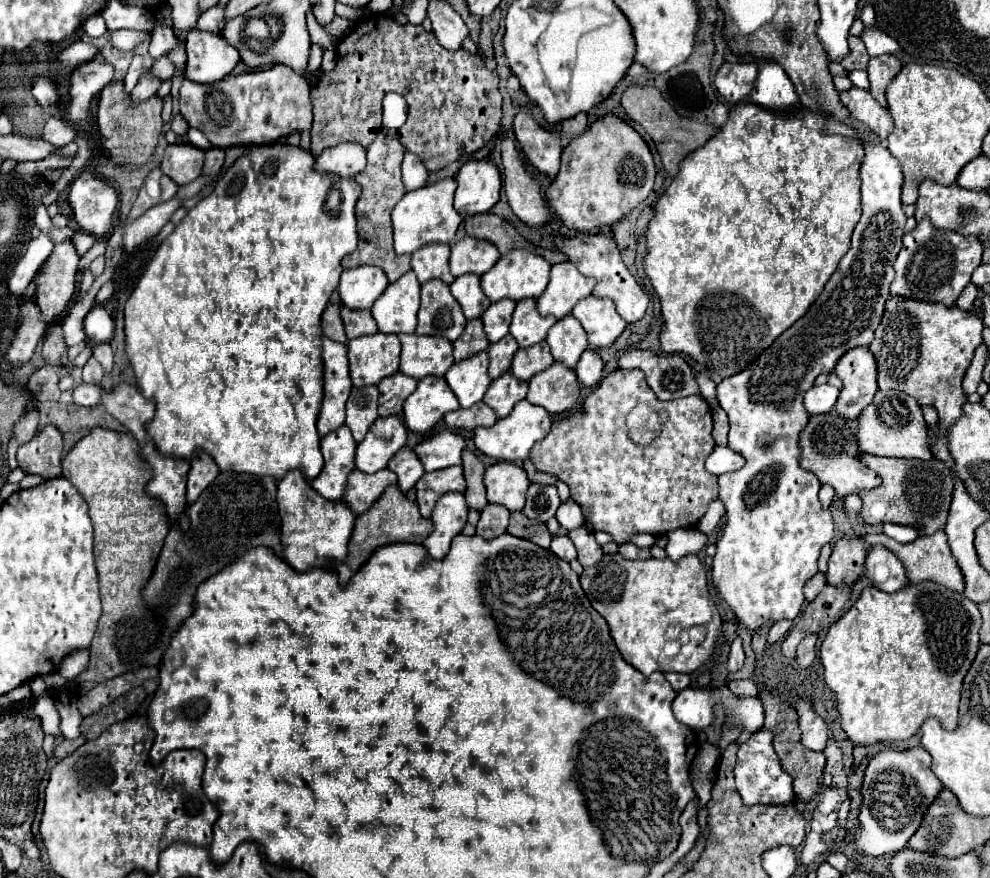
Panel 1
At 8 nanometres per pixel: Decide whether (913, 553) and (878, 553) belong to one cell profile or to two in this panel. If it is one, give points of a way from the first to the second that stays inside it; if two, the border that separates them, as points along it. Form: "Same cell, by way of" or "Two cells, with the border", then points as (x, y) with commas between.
Two cells, with the border (869, 545), (882, 543), (884, 546), (887, 546), (904, 565), (905, 575), (909, 583)

